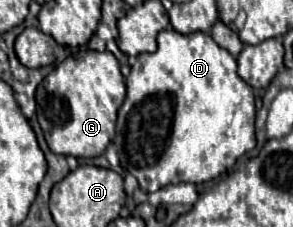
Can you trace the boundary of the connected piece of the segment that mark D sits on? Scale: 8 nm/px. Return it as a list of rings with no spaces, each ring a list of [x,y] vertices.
[[[162,30],[158,34],[158,50],[154,54],[138,56],[138,62],[126,78],[126,88],[126,100],[118,110],[114,144],[122,168],[134,174],[140,188],[146,192],[156,192],[162,186],[180,182],[208,182],[232,168],[244,152],[256,146],[256,105],[252,88],[238,78],[236,58],[220,48],[206,32],[184,36],[174,30]]]

